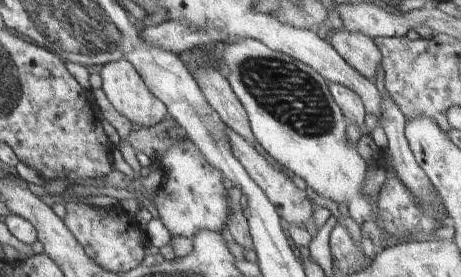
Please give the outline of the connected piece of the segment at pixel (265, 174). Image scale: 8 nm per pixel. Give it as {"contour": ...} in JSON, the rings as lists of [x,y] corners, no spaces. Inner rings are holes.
{"contour":[[[229,128],[229,140],[232,146],[233,153],[246,170],[250,173],[250,177],[258,183],[259,188],[269,197],[269,200],[274,203],[278,209],[278,213],[283,220],[287,220],[291,225],[303,225],[312,228],[312,211],[316,208],[315,204],[309,199],[308,193],[305,193],[297,188],[291,181],[291,178],[285,176],[283,172],[275,170],[255,147],[246,138],[237,134],[233,129]]]}

